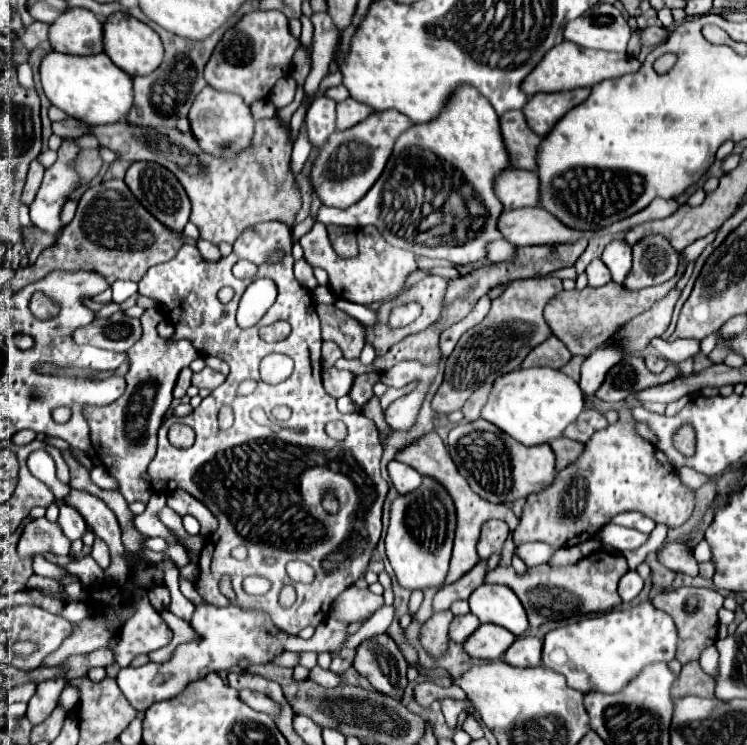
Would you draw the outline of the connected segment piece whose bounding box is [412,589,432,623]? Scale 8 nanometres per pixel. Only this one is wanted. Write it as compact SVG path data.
M424 589L424 603L420 607L418 613L412 615L412 621L418 621L418 623L424 623L432 617L432 589Z

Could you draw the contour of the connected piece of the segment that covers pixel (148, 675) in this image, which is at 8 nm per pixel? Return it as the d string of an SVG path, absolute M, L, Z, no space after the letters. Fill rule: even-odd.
M200 605L190 621L190 625L200 635L200 641L192 641L178 647L176 661L168 663L146 663L142 667L124 667L118 671L116 681L130 705L138 709L148 709L152 703L170 699L186 689L188 683L212 673L224 671L236 665L240 657L248 657L252 663L268 663L272 657L282 655L284 651L328 651L336 653L344 649L348 641L348 623L340 619L328 617L324 623L316 627L312 639L300 639L280 631L264 613L256 611L242 611L238 605L228 607L214 607L214 605Z

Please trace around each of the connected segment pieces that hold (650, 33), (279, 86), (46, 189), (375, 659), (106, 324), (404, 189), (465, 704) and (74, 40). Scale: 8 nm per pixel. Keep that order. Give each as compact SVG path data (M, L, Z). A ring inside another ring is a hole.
M648 27L642 29L642 45L660 45L666 39L666 29L664 27Z
M284 77L272 89L270 101L274 103L274 107L286 107L292 99L294 99L294 81L290 77Z
M64 139L62 147L58 149L58 161L46 169L42 187L36 193L36 199L30 203L30 219L32 223L60 239L64 225L60 223L60 211L64 201L70 197L78 183L78 175L70 167L74 157L78 155L78 147L74 139Z
M388 635L366 639L356 649L354 667L370 681L376 691L402 701L408 687L406 659L394 639L390 639Z
M114 313L108 319L94 319L90 325L76 329L72 337L76 343L88 343L110 351L128 351L136 341L140 341L140 335L140 319Z
M460 87L450 97L440 119L414 125L400 135L384 173L358 203L348 209L322 205L316 221L344 227L374 225L390 245L408 249L420 257L448 259L460 265L476 263L486 259L488 243L504 239L498 229L504 205L496 199L494 179L510 165L510 153L500 131L500 117L476 89ZM410 187L416 199L410 195ZM442 207L444 215L438 215ZM442 223L444 229L432 229L432 225L438 227Z
M444 699L444 701L440 701L440 703L442 703L442 711L444 711L444 717L446 717L446 723L448 723L450 727L454 727L456 715L460 715L460 713L470 713L470 715L474 715L474 713L476 713L476 709L472 707L472 701L470 701L470 699L466 699L466 701Z
M68 9L50 25L54 51L70 55L98 55L104 51L102 23L88 9Z

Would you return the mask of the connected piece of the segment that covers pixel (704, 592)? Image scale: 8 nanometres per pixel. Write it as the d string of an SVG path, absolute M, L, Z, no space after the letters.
M682 587L682 589L672 589L672 591L664 591L664 593L658 593L652 603L666 611L676 627L678 627L678 651L676 651L676 659L686 665L690 661L698 661L700 659L700 653L714 645L716 643L716 633L718 633L718 611L724 603L724 597L716 591L710 591L710 589L696 589L696 587Z

